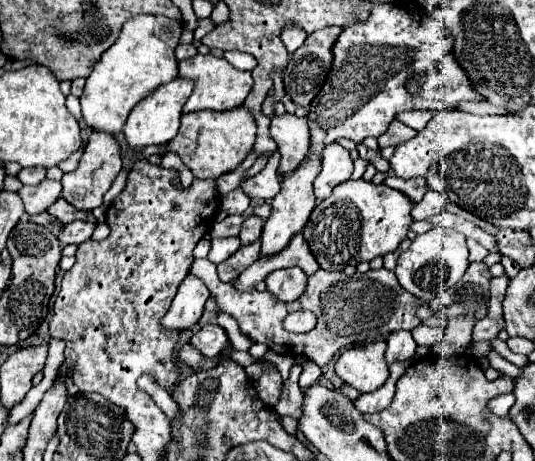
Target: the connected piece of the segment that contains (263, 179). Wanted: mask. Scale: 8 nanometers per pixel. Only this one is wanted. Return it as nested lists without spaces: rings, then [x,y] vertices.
[[[276,150],[276,152],[270,156],[266,168],[264,168],[260,174],[252,176],[248,182],[242,184],[244,192],[250,194],[250,198],[272,200],[272,198],[278,194],[278,190],[280,190],[280,180],[278,180],[276,170],[278,170],[280,158],[282,158],[282,156],[280,156],[280,150]]]

